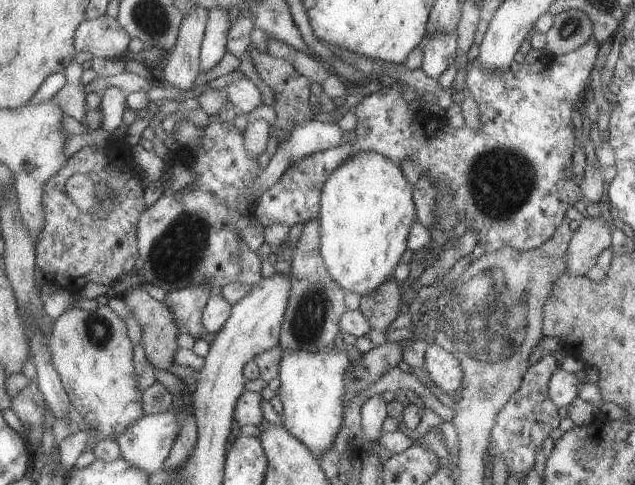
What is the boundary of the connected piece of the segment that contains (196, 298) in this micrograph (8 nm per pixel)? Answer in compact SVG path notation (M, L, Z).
M187 286L164 295L164 304L172 312L172 318L181 333L186 333L194 340L202 338L207 332L201 323L201 312L208 297L215 293L210 286Z

